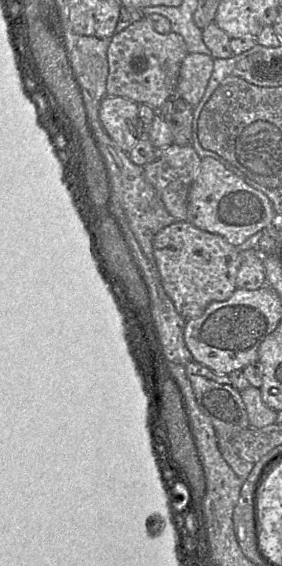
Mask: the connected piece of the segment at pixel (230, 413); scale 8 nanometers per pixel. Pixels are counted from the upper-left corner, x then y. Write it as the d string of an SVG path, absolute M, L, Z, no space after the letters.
M191 361L186 366L186 374L191 382L197 404L210 419L218 442L219 451L224 460L242 480L246 480L253 469L254 463L240 457L233 446L233 438L249 427L249 420L240 391L229 382L228 375L220 375L204 365Z

